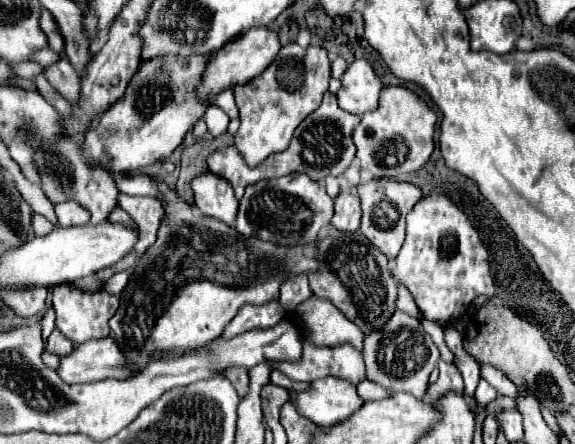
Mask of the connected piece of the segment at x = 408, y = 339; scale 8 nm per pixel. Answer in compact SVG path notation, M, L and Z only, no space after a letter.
M394 311L384 329L372 331L364 335L364 349L362 349L364 365L366 365L366 379L382 385L386 391L394 393L410 393L416 399L424 399L428 377L436 367L440 353L432 343L430 335L424 331L422 321L414 319L402 311Z

